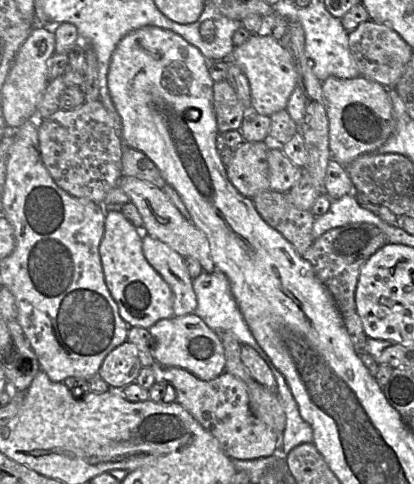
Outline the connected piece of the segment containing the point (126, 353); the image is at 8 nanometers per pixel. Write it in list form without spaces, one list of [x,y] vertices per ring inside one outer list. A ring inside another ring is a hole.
[[[125,341],[105,357],[98,375],[109,387],[123,388],[134,383],[142,367],[136,347]]]

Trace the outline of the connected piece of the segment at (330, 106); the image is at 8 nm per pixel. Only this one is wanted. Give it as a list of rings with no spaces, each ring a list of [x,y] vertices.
[[[334,76],[322,82],[322,94],[329,121],[331,158],[344,167],[360,155],[375,153],[395,129],[389,89],[364,76],[340,79]]]

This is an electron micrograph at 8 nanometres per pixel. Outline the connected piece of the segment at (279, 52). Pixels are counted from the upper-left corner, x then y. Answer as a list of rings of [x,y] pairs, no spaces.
[[[251,34],[246,42],[234,47],[231,60],[248,79],[251,90],[251,105],[257,113],[270,116],[286,109],[292,92],[298,87],[298,74],[292,53],[284,41]]]

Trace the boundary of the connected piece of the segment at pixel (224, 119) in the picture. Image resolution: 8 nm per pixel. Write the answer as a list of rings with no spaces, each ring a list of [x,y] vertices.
[[[228,81],[214,83],[213,106],[219,134],[240,129],[246,110]]]

